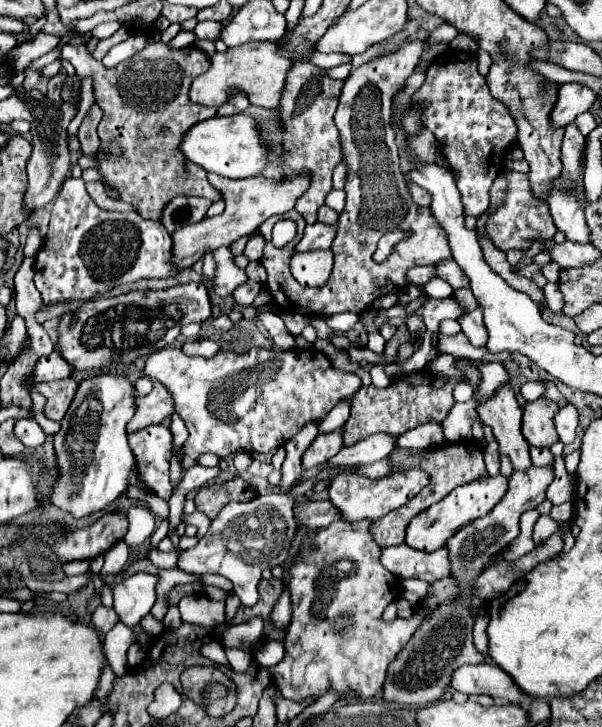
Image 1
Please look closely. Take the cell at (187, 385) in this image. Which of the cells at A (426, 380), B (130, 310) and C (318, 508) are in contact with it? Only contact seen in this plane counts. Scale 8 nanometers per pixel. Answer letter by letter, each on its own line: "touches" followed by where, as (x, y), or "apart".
A: touches (356, 390)
B: touches (159, 349)
C: apart

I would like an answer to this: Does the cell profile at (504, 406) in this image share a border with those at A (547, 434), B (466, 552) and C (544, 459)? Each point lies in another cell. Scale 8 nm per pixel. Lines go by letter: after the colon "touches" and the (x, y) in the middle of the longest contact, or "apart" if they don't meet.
A: touches (521, 430)
B: touches (522, 470)
C: touches (529, 456)

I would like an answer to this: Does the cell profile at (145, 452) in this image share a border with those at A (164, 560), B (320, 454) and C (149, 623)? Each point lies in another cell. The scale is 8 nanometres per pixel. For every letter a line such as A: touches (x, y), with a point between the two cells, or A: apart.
A: apart
B: apart
C: apart

